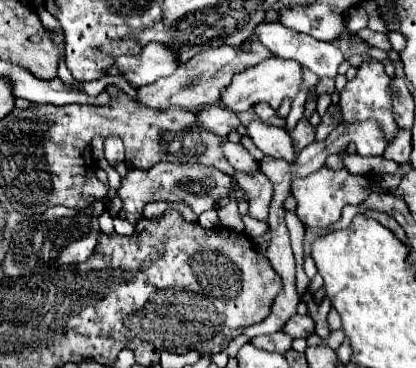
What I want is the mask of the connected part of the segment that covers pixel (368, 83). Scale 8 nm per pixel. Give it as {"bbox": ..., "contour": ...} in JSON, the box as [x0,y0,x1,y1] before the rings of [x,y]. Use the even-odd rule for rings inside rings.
{"bbox":[339,59,399,143],"contour":[[[369,59],[365,63],[361,63],[357,77],[353,81],[349,81],[345,85],[345,89],[341,91],[339,107],[341,107],[341,123],[345,123],[345,125],[359,123],[361,119],[375,119],[379,123],[381,131],[385,133],[387,143],[391,143],[399,131],[399,125],[397,125],[393,109],[391,109],[391,77],[385,73],[383,63],[377,59]]]}

